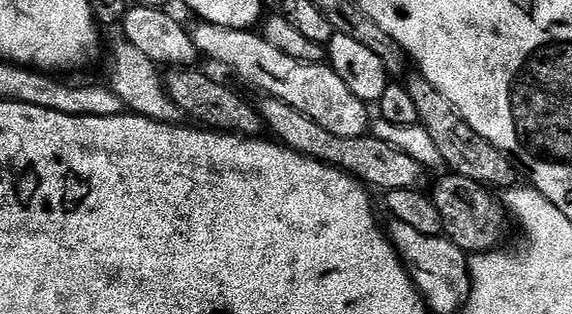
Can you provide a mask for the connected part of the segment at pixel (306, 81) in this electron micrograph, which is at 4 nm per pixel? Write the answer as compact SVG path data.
M196 23L190 29L191 39L197 54L209 57L220 65L225 65L232 73L237 73L248 85L261 89L261 94L278 99L294 111L306 115L306 119L314 119L318 127L326 127L330 135L339 137L362 137L369 132L369 106L360 101L338 79L338 75L327 63L311 65L305 61L290 59L290 55L282 55L282 51L274 51L270 43L264 41L259 32L246 29L223 29L217 25Z

